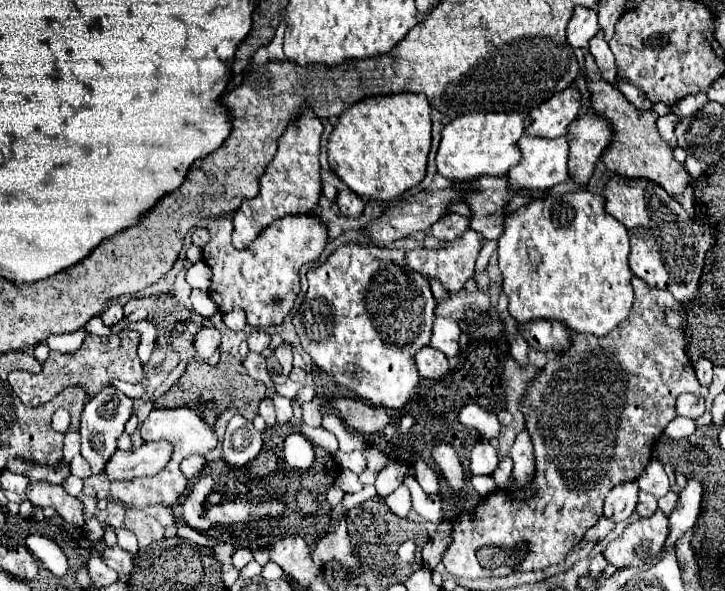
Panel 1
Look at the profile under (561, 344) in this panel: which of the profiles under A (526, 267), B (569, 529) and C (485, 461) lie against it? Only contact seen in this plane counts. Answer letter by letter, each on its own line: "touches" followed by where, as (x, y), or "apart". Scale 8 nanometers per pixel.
A: touches (547, 319)
B: touches (569, 344)
C: apart

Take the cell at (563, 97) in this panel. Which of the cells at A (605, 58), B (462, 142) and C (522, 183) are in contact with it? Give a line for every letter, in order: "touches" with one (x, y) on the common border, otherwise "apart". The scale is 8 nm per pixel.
A: apart
B: touches (529, 123)
C: touches (544, 137)

